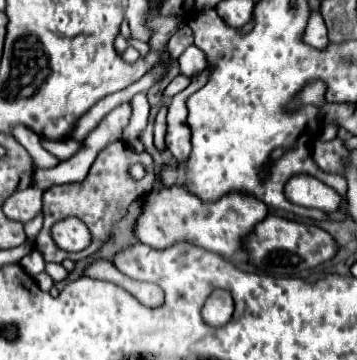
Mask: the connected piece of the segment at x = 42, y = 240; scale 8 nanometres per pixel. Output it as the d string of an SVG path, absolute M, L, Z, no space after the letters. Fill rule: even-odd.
M113 144L113 148L101 150L97 160L93 162L93 172L89 170L85 180L73 182L73 184L51 186L49 190L45 190L45 194L43 194L43 228L35 240L35 250L39 250L43 254L45 262L57 262L57 264L61 264L67 258L77 262L77 260L83 260L83 258L91 256L93 252L97 252L113 234L113 224L117 224L121 218L125 218L129 204L133 204L135 200L139 200L143 196L143 192L149 192L153 188L155 180L153 180L153 174L149 174L149 172L155 172L153 158L149 154L137 154L127 144ZM135 162L141 162L147 170L147 176L141 182L133 182L127 174L127 168ZM67 216L77 216L79 220L83 220L93 234L91 246L79 254L67 254L66 251L59 250L50 235L53 224Z

